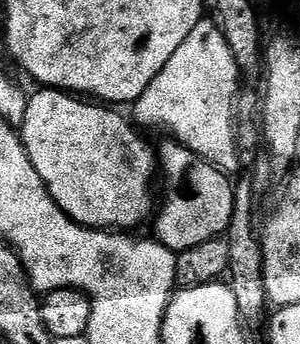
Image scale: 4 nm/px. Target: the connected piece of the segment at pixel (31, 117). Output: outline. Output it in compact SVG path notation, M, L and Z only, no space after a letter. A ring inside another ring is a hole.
M42 87L37 91L29 94L20 136L28 159L32 159L32 167L36 167L36 175L40 175L55 203L73 221L89 229L134 231L141 221L149 222L156 209L156 153L146 146L144 138L138 137L139 130L129 120L126 122L117 108L91 103L60 89Z

